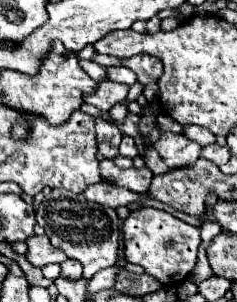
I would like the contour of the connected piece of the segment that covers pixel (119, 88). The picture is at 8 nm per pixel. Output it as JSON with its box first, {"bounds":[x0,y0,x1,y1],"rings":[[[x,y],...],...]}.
{"bounds":[86,81,128,111],"rings":[[[102,81],[94,95],[86,95],[86,103],[96,105],[102,111],[110,111],[116,103],[126,101],[128,101],[128,87],[114,81]]]}

